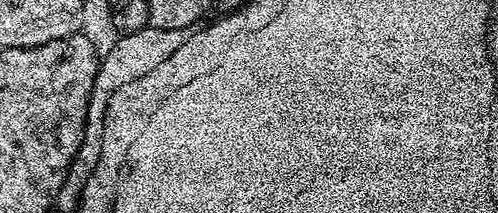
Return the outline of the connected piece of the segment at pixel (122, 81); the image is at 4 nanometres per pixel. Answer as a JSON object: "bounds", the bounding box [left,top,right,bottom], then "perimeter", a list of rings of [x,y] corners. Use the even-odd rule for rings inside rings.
{"bounds":[76,25,192,170],"perimeter":[[[145,25],[143,29],[122,34],[111,52],[100,60],[98,64],[95,85],[93,86],[91,101],[88,105],[88,121],[85,123],[84,139],[77,151],[76,166],[92,170],[96,160],[89,155],[90,149],[99,151],[104,144],[104,130],[107,127],[107,117],[113,109],[113,99],[120,91],[125,91],[129,83],[142,83],[148,75],[159,73],[159,68],[169,64],[172,54],[179,43],[187,41],[192,34],[192,28],[181,30],[155,30]]]}

